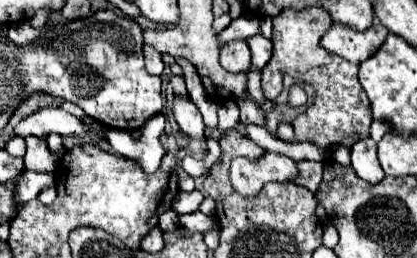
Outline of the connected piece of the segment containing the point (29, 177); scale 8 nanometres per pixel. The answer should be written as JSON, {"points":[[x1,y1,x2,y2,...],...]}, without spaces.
{"points":[[25,171,17,183,17,203,27,203,31,199,37,199,45,187,53,185,55,185,55,173]]}

